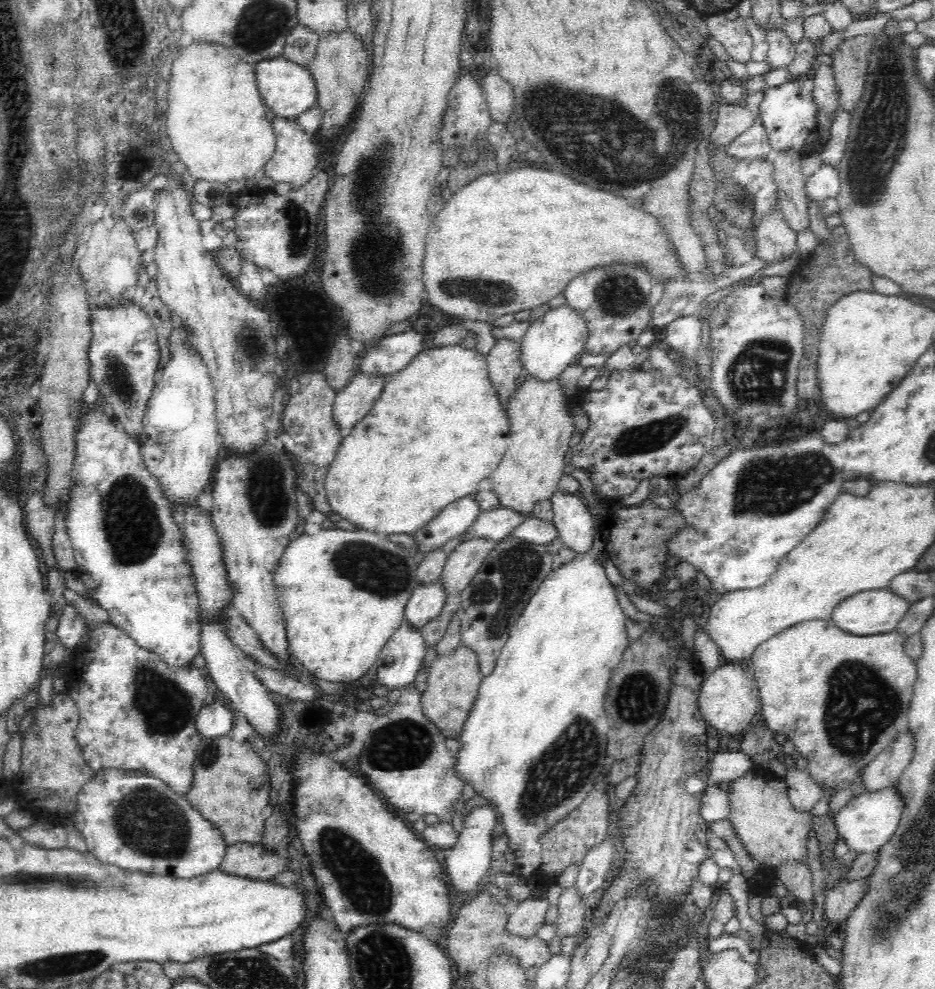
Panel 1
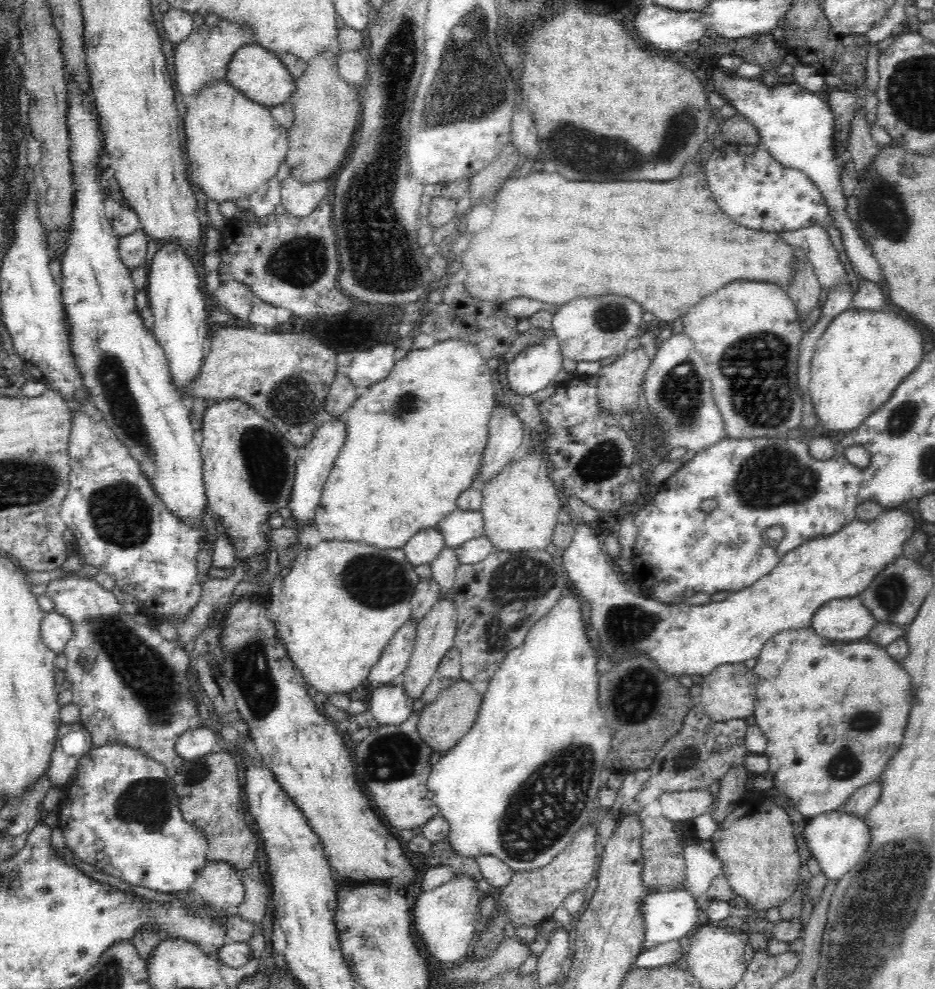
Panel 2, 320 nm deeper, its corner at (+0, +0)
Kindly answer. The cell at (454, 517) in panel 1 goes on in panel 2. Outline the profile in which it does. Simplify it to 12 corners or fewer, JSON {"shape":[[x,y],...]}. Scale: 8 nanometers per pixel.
{"shape":[[437,527],[419,530],[403,546],[406,560],[417,567],[444,550]]}

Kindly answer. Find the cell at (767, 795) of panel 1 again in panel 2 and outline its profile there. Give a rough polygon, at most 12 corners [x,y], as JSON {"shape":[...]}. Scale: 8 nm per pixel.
{"shape":[[739,803],[711,839],[732,891],[779,908],[799,886],[790,814]]}

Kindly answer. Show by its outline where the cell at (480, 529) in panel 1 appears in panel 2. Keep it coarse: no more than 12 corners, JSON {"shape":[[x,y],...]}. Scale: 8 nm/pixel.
{"shape":[[457,507],[436,527],[456,548],[484,535],[480,511]]}

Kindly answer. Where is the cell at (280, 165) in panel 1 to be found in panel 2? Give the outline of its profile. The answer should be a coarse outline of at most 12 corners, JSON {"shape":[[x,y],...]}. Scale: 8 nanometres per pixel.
{"shape":[[290,174],[281,203],[298,217],[326,196],[325,179],[305,183]]}

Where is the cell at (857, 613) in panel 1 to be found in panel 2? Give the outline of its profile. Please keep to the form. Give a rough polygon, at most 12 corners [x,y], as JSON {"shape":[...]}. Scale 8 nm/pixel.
{"shape":[[855,596],[826,602],[811,626],[824,638],[863,640],[877,624]]}

